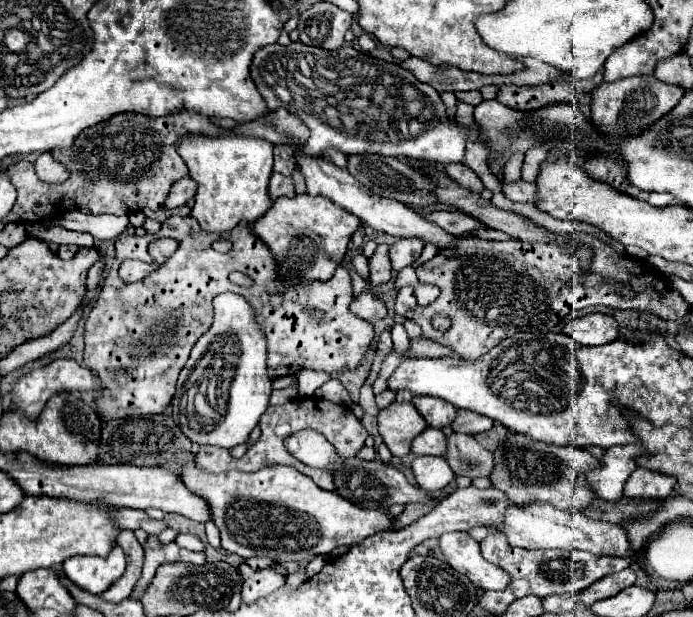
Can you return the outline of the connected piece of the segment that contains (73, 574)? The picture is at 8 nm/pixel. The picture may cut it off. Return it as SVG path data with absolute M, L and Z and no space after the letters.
M114 547L108 557L70 557L62 565L66 577L92 595L102 595L126 571L126 557Z

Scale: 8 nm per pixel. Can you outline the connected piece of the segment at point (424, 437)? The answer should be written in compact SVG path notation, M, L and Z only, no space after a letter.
M428 427L424 433L420 433L412 441L412 453L414 455L446 455L446 435L440 429Z

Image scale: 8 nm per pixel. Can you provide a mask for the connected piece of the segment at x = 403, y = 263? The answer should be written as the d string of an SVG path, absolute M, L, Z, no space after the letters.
M398 239L394 245L390 245L390 261L392 261L392 269L400 271L408 265L412 265L420 253L424 249L424 241L422 239Z

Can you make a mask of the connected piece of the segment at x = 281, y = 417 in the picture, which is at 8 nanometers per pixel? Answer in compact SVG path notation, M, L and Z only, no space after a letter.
M304 397L304 399L294 399L286 405L270 405L266 409L266 413L260 417L260 437L258 441L240 457L232 457L230 451L222 449L222 447L214 447L214 445L200 445L200 451L196 455L196 463L198 467L210 471L210 473L220 473L220 471L228 471L228 469L240 469L240 471L256 471L260 469L262 465L268 465L268 463L280 463L280 465L292 465L296 467L298 471L302 471L304 475L310 475L310 479L320 487L320 489L328 489L328 491L336 491L334 489L334 475L328 471L328 469L312 469L304 463L300 463L298 459L294 459L286 449L284 449L284 439L288 435L294 435L302 429L314 429L318 433L322 433L336 449L338 457L340 459L346 459L346 457L354 457L362 447L364 447L364 441L368 437L368 431L362 427L362 423L354 417L352 409L350 407L342 407L342 405L336 405L336 403L330 403L330 401L324 401L324 399L318 399L318 397Z

